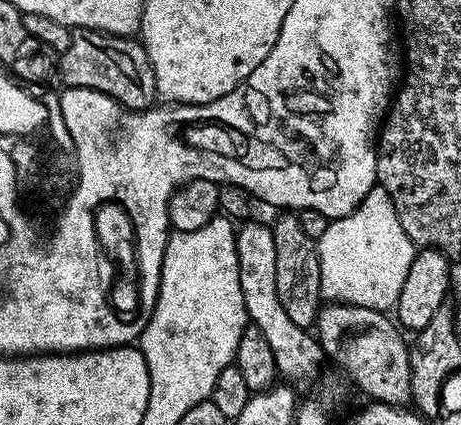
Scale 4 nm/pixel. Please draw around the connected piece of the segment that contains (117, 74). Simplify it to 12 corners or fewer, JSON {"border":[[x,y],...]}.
{"border":[[77,29],[65,87],[128,112],[153,109],[154,68],[135,37]]}

